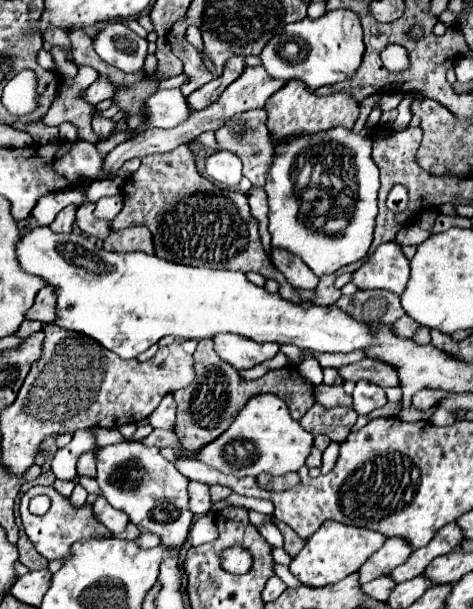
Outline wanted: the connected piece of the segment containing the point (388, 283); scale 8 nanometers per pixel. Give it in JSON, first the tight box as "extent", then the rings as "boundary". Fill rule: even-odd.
{"extent":[352,240,410,294],"boundary":[[[396,240],[380,244],[376,252],[352,272],[352,284],[358,288],[382,288],[396,294],[404,294],[408,278],[410,262]]]}

